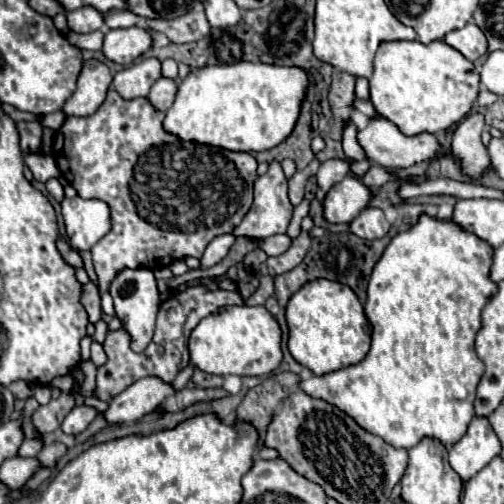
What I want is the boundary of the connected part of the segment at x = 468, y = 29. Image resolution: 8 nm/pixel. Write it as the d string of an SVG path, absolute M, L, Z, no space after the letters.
M468 23L462 29L450 31L444 41L456 51L460 51L468 61L476 61L478 57L486 55L486 37L476 23Z

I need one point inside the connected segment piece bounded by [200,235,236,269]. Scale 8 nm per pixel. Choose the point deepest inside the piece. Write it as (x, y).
(218, 249)

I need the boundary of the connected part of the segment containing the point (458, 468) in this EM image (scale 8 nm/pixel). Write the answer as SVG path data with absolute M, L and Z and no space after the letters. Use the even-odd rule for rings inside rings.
M474 417L464 437L450 447L450 467L462 481L472 479L496 455L500 455L500 441L492 431L488 419Z

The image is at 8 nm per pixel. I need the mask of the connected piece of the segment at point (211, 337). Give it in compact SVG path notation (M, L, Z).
M224 307L198 323L190 335L190 361L212 375L270 375L282 363L282 331L264 307Z

